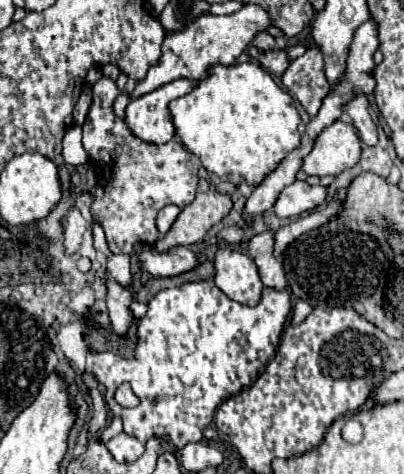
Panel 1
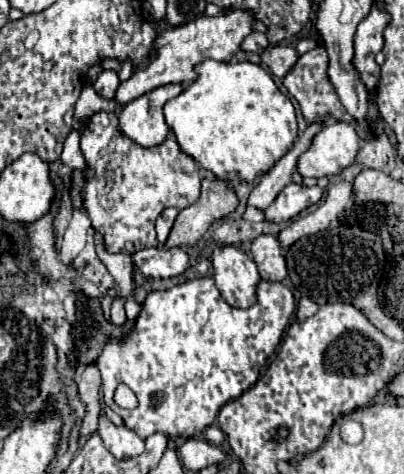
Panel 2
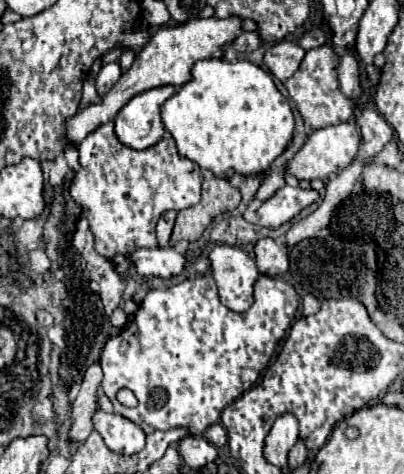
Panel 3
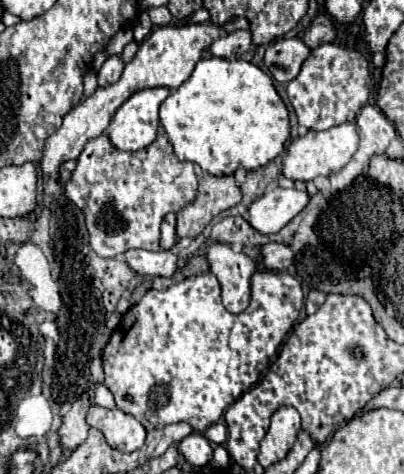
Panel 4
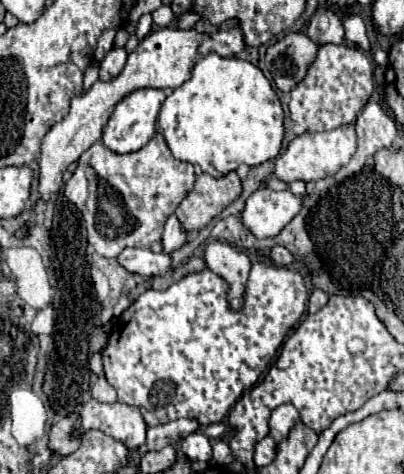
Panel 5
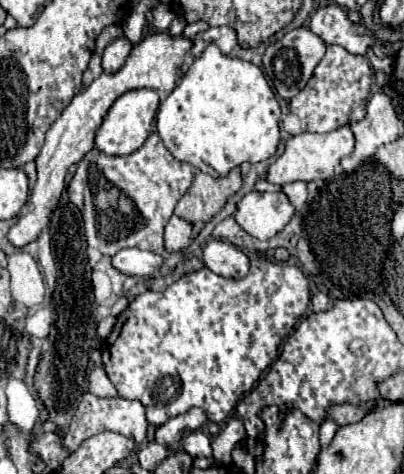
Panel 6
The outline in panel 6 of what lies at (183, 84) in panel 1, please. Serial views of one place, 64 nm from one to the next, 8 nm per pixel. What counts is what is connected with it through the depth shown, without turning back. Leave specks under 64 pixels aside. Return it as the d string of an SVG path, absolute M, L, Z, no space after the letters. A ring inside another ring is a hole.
M142 88L142 90L124 92L122 96L116 98L116 102L110 106L108 114L104 116L104 120L96 132L96 138L94 138L94 146L108 156L128 156L128 154L136 152L150 134L150 122L152 122L152 116L154 116L158 104L160 104L160 96L154 90Z

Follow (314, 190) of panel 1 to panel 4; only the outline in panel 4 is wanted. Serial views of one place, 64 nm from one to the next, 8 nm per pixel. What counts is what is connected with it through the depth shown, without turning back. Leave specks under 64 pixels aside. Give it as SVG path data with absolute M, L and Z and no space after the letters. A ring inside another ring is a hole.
M272 188L256 198L248 208L248 224L260 234L280 232L306 204L310 196L294 188Z

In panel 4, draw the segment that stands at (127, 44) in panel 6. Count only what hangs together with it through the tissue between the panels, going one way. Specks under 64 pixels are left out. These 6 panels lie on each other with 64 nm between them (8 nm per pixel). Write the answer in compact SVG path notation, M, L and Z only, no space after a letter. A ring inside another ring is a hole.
M114 54L114 56L106 58L106 62L102 64L102 68L98 70L98 84L106 86L112 80L118 80L122 70L124 70L124 60L122 60L120 54Z

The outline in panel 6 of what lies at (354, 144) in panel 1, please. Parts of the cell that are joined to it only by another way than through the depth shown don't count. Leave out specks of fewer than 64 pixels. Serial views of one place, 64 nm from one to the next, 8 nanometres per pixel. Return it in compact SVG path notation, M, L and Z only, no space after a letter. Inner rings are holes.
M340 126L328 134L312 134L312 132L302 132L298 136L292 136L288 142L286 142L286 150L282 156L276 158L276 162L270 164L268 168L268 174L266 174L266 180L270 184L288 184L288 182L296 182L296 180L302 180L302 182L312 182L316 178L322 178L322 180L328 180L334 176L334 168L336 164L348 156L354 148L354 136L352 136L352 130L350 126Z

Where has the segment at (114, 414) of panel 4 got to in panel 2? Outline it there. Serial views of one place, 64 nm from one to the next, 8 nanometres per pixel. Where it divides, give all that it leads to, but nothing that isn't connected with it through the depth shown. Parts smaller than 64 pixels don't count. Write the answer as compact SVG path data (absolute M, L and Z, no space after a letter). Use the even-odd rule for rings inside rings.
M104 414L100 416L98 430L100 438L104 440L106 448L116 456L116 458L134 458L140 452L144 452L144 440L136 436L128 426L116 426L112 420L108 420Z

